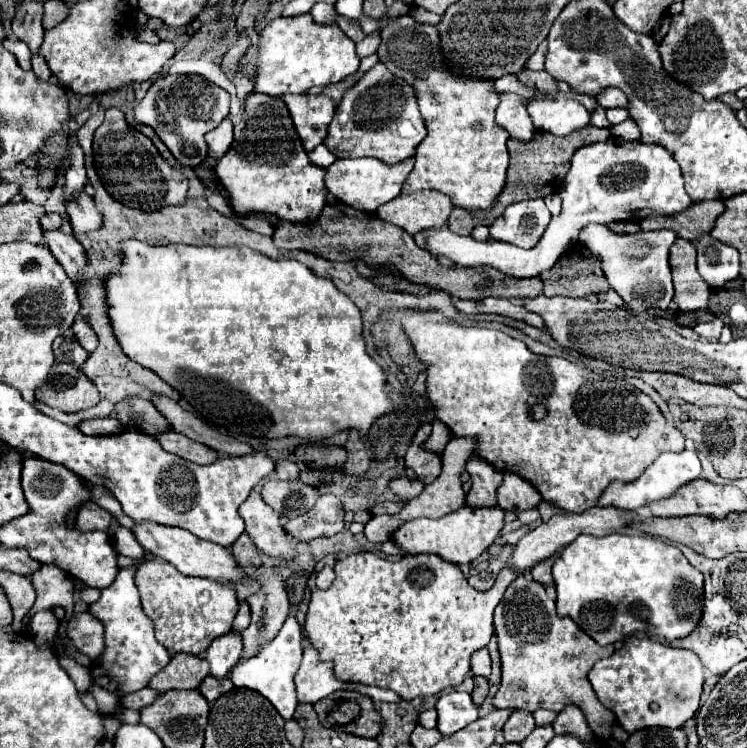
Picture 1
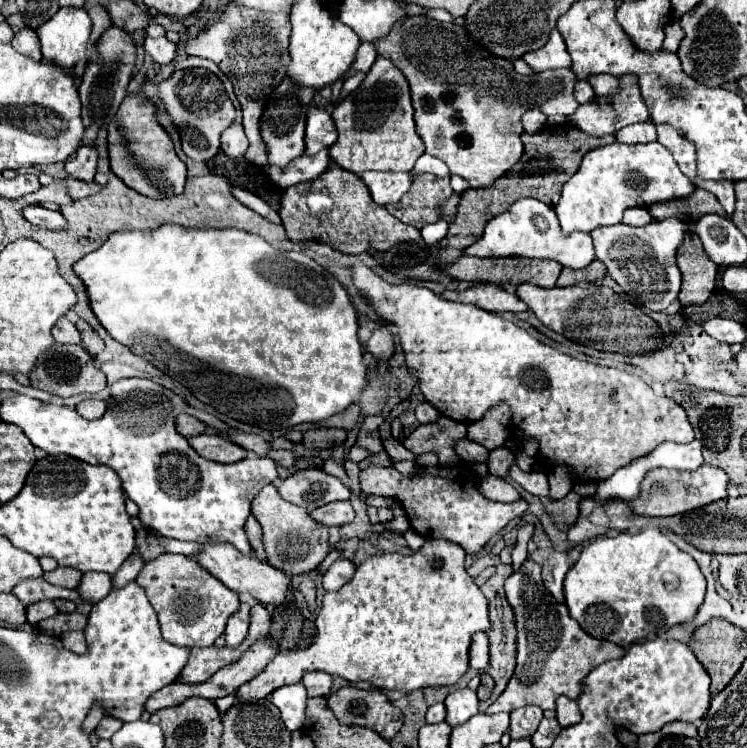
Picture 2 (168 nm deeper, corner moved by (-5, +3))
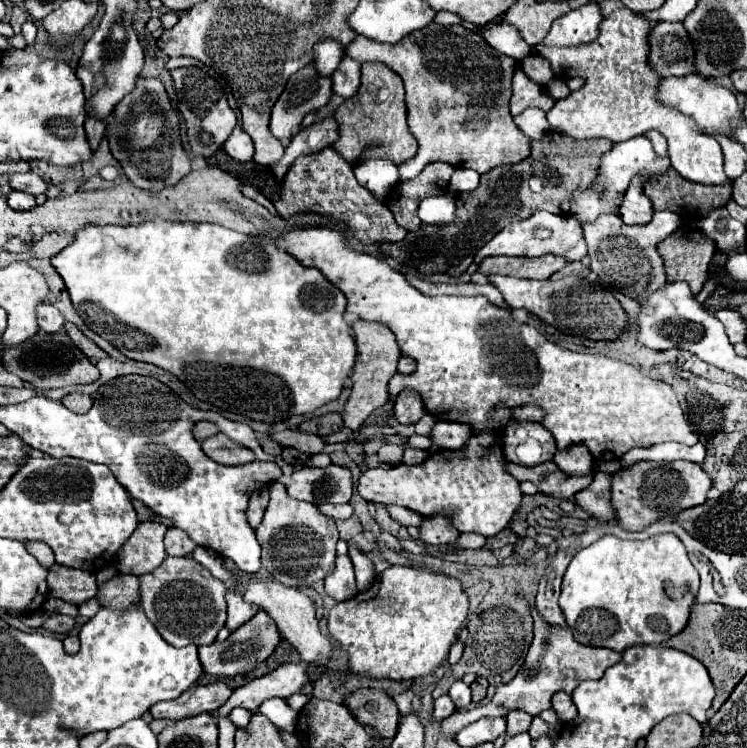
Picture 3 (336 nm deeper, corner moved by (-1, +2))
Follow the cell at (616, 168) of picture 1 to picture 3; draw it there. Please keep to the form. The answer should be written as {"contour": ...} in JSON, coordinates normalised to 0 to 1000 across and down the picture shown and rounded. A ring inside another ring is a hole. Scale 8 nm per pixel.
{"contour":[[[861,180],[847,183],[842,189],[826,191],[821,194],[818,202],[813,202],[810,207],[805,207],[805,221],[799,226],[799,234],[794,239],[794,245],[788,250],[783,250],[780,255],[770,255],[764,263],[764,287],[778,295],[778,298],[788,298],[797,295],[805,287],[826,287],[826,266],[837,261],[839,250],[845,247],[847,237],[855,234],[858,245],[863,247],[871,239],[880,239],[882,234],[890,234],[890,229],[896,229],[896,213],[890,210],[880,210],[871,189]]]}

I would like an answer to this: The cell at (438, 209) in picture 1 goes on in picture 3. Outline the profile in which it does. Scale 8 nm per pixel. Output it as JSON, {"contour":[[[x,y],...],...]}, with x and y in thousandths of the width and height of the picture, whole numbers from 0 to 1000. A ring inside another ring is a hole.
{"contour":[[[574,218],[556,239],[537,242],[526,250],[526,258],[515,266],[515,274],[526,285],[529,295],[545,309],[558,309],[564,293],[558,290],[558,277],[564,266],[593,261],[609,223],[601,218]]]}

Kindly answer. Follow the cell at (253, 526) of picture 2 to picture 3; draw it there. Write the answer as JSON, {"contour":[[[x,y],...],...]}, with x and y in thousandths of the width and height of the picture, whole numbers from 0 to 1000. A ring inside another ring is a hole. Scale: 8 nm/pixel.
{"contour":[[[360,648],[352,651],[347,659],[339,659],[339,664],[333,667],[333,678],[331,678],[331,697],[333,702],[341,707],[349,694],[352,694],[352,686],[355,686],[355,678],[357,678],[357,670],[360,670]]]}

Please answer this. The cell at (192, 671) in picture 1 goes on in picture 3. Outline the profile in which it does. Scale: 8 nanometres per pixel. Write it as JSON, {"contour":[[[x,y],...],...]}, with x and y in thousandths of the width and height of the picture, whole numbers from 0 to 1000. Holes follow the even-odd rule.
{"contour":[[[347,817],[333,833],[312,844],[299,860],[282,860],[274,865],[266,865],[266,884],[274,900],[290,902],[290,905],[312,905],[317,900],[331,900],[341,894],[347,886],[352,886],[365,873],[373,857],[376,857],[376,849],[371,844],[368,830],[355,817]]]}

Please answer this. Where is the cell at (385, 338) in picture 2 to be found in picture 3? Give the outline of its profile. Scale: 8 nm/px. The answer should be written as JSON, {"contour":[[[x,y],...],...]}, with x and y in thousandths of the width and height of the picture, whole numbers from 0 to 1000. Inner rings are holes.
{"contour":[[[478,429],[473,432],[473,445],[475,445],[475,459],[478,459],[478,483],[473,491],[473,525],[462,541],[459,549],[459,563],[467,574],[478,576],[486,563],[510,541],[518,539],[521,525],[518,525],[518,512],[521,507],[531,499],[531,483],[537,477],[537,469],[531,464],[529,448],[521,437],[510,432],[491,432],[491,429]]]}

